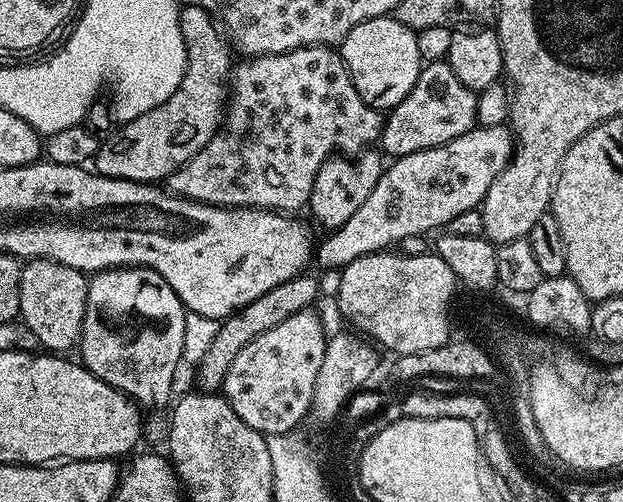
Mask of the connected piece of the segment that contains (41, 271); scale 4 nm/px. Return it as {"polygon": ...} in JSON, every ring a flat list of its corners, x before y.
{"polygon":[[30,259,21,266,20,269,20,314,23,326,30,333,34,333,37,344,48,353,68,353,68,350,75,348,80,342,80,334,84,325,84,314,86,313,86,293,88,292,89,276,78,269,70,269,70,265,62,265,53,259]]}

